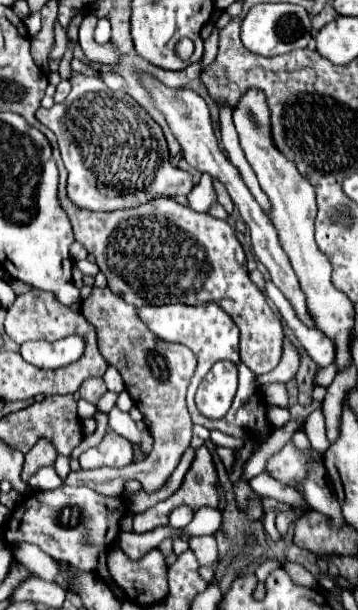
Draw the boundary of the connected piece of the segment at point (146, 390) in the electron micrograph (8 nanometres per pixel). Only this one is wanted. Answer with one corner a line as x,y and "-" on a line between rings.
94,287
92,295
82,303
82,315
96,327
98,347
104,359
122,373
122,379
126,383
126,389
134,405
140,409
142,417
148,423
150,435
154,437
154,445
150,455
140,463
132,463
122,469
100,467
92,471
84,471
84,469
76,473
70,471
64,483
96,489
96,493
104,497
118,497
122,481
128,479
138,479
144,491
156,491
164,481
168,480
177,467
182,453
190,445
192,421
186,407
186,389
198,363
196,355
180,343
170,343
152,335
148,327
138,319
136,307
126,303
120,295
112,293
110,289

